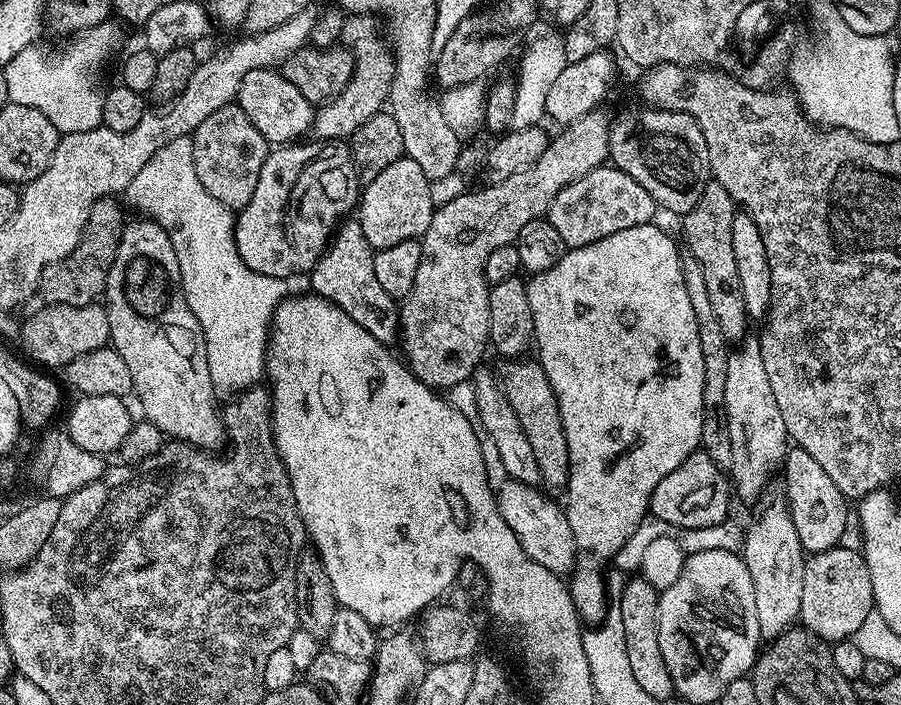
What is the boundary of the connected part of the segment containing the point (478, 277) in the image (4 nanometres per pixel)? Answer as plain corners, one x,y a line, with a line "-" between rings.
597,110
588,112
582,118
573,120
571,124
561,127
557,136
553,135
549,139
546,150
542,154
542,158
538,158
538,162
534,162
534,166
526,166
526,170
518,170
518,174
510,174
506,178
502,178
496,184
488,184
480,188
477,192
464,192
461,196
456,196
453,200
448,200
444,205
437,207
430,218
430,226
426,230
426,234
420,240
422,246
422,258
418,262
418,274
414,277
414,286
410,290
410,294
402,297
402,303
399,305
400,313
400,330
398,333
398,344
404,347
402,351
403,359
408,365
408,369
417,376
424,385
433,390
447,390
458,386
458,382
463,380
472,380
477,368
481,367
484,356
484,347
489,347
488,331
490,330
490,298
488,297
489,284
486,282
486,258
490,258
490,254
494,250
498,250
498,246
506,246
507,244
515,244
518,234
522,230
522,226
526,226
526,222
534,222
540,220
548,211
548,202
554,194
558,194
558,190
562,190
566,186
570,186
570,182
578,182
578,178
582,178
590,170
601,167
609,159
608,143
610,142
609,117
603,116
603,111

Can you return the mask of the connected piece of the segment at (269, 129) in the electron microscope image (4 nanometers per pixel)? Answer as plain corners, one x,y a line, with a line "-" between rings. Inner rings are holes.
274,68
250,70
250,74
242,78
242,86
238,86
235,103
240,105
246,118
254,122
258,134
262,134
262,138
266,138
272,146
284,146
289,142
299,141
303,137
300,135
307,133
312,127
314,105
302,98
298,86
294,86
294,82
290,82
283,71

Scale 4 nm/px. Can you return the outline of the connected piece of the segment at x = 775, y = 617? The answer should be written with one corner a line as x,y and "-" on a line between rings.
766,496
760,504
763,506
755,509
756,517
747,521
742,555
746,570
750,570
750,582
754,582
754,610
758,610
760,634
765,641
771,642
784,635
800,619
806,553
802,542
798,542
798,530
794,530
787,499

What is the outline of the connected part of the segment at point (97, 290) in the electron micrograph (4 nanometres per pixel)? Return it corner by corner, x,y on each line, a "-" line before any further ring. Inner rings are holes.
103,196
90,206
90,218
84,227
78,246
57,264
46,266
40,279
39,295
44,295
45,305
86,306
97,303
103,297
106,278
118,250
125,221
120,220
120,204
116,196

